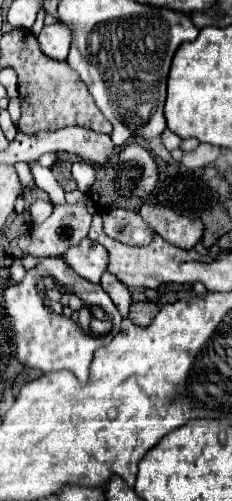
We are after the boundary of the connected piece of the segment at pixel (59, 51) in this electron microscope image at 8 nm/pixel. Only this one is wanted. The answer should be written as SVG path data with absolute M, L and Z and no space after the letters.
M56 22L52 26L44 26L40 36L38 36L38 44L40 44L40 50L48 56L48 58L54 58L54 60L66 60L68 56L68 48L70 48L70 30Z

